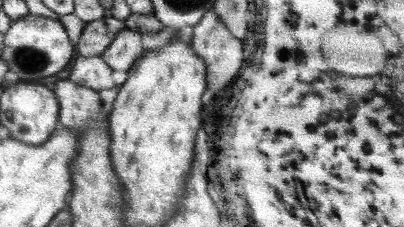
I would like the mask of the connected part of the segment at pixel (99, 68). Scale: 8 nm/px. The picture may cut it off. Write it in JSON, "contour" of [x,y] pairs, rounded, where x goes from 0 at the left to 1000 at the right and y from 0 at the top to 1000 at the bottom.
{"contour":[[[250,242],[228,251],[193,247],[183,264],[171,348],[188,370],[250,401],[287,388],[277,348],[277,300],[252,264]]]}

